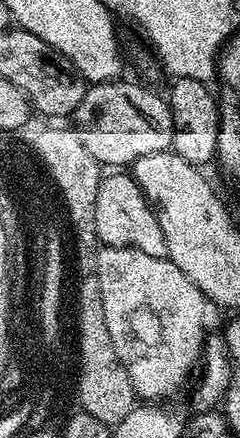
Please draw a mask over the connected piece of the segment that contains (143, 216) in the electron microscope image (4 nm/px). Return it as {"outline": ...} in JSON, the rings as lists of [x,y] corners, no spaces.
{"outline":[[[108,173],[100,180],[98,189],[98,201],[94,209],[94,228],[95,238],[100,238],[101,244],[109,247],[133,247],[142,253],[150,253],[150,257],[165,257],[168,250],[166,249],[166,237],[162,237],[162,225],[158,225],[158,217],[152,211],[152,206],[144,198],[142,189],[136,184],[136,180],[128,173]]]}

